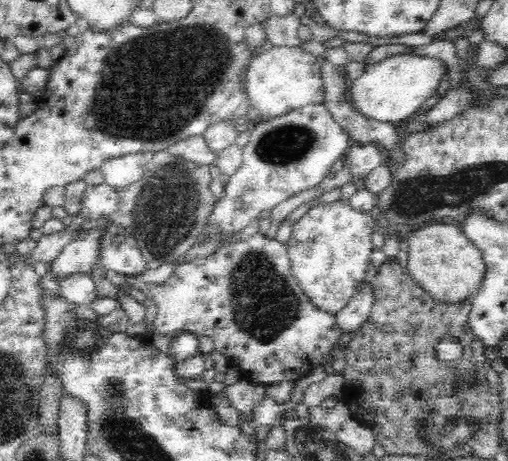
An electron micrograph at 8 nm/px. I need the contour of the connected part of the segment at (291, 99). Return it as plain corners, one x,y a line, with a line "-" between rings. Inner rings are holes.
273,47
255,58
246,72
246,93
261,120
275,119
323,100
323,85
315,56
297,48

